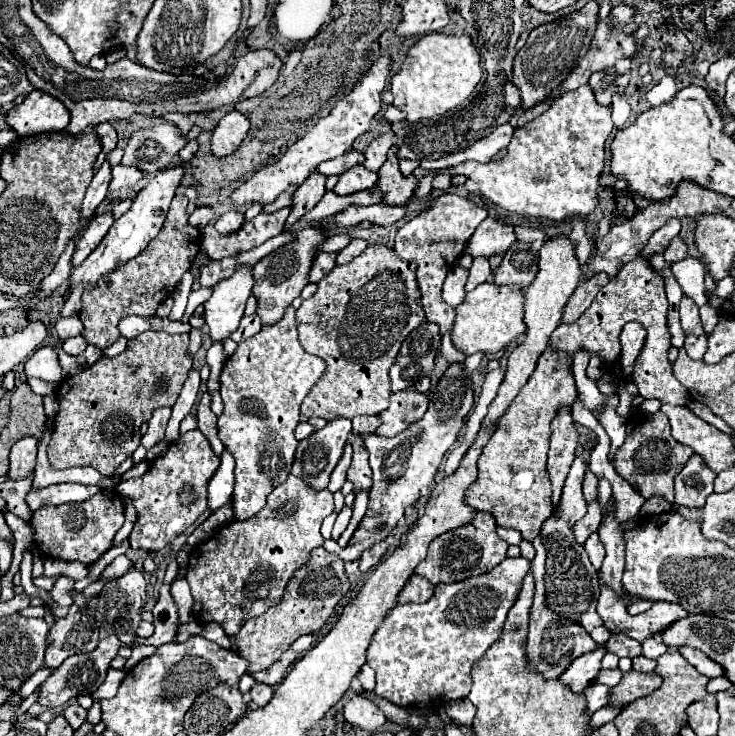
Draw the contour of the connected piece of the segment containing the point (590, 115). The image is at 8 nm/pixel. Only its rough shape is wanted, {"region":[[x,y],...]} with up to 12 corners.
{"region":[[590,85],[514,129],[508,153],[436,173],[468,177],[512,213],[598,207],[612,107]]}

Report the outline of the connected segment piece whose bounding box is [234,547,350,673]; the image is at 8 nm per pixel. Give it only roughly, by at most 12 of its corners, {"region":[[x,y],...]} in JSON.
{"region":[[324,547],[282,601],[234,637],[248,673],[318,631],[346,597],[342,559]]}

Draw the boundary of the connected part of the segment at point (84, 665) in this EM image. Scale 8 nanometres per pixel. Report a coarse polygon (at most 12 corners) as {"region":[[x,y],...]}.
{"region":[[104,637],[90,653],[68,657],[42,683],[50,709],[92,695],[120,647]]}

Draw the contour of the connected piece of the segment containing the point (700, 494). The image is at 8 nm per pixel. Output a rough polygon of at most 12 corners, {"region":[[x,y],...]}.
{"region":[[694,453],[676,475],[676,503],[704,505],[712,473]]}

